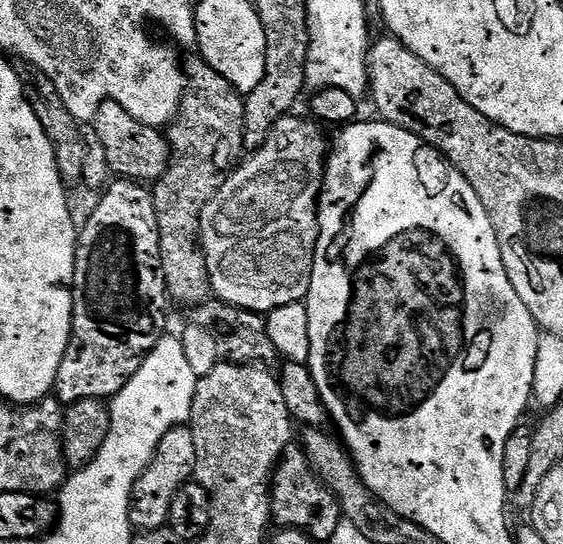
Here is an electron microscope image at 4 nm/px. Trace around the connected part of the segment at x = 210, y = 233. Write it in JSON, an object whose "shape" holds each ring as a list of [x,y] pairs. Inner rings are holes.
{"shape":[[[295,113],[284,115],[282,119],[277,121],[277,125],[273,125],[273,129],[267,135],[267,140],[256,150],[259,152],[251,156],[248,154],[228,174],[221,185],[221,189],[214,199],[207,202],[199,218],[199,246],[203,248],[203,256],[205,257],[205,265],[209,269],[214,298],[222,299],[223,302],[246,311],[266,313],[273,309],[281,309],[281,305],[304,302],[309,293],[309,285],[313,281],[313,261],[319,240],[319,197],[323,193],[323,174],[327,172],[329,139],[327,143],[326,137],[323,136],[324,128],[318,122],[312,121],[310,118],[307,118],[308,120],[298,119],[297,115]]]}

